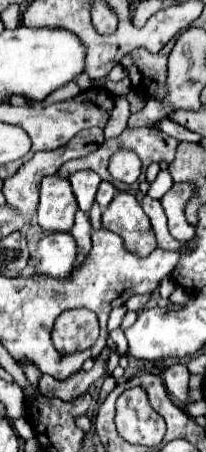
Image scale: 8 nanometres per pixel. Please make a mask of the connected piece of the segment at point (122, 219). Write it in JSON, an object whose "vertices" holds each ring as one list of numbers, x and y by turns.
{"vertices":[[116,193,112,203,102,211,102,225,126,241,128,251,146,257,156,249,156,235,148,215,132,193]]}

